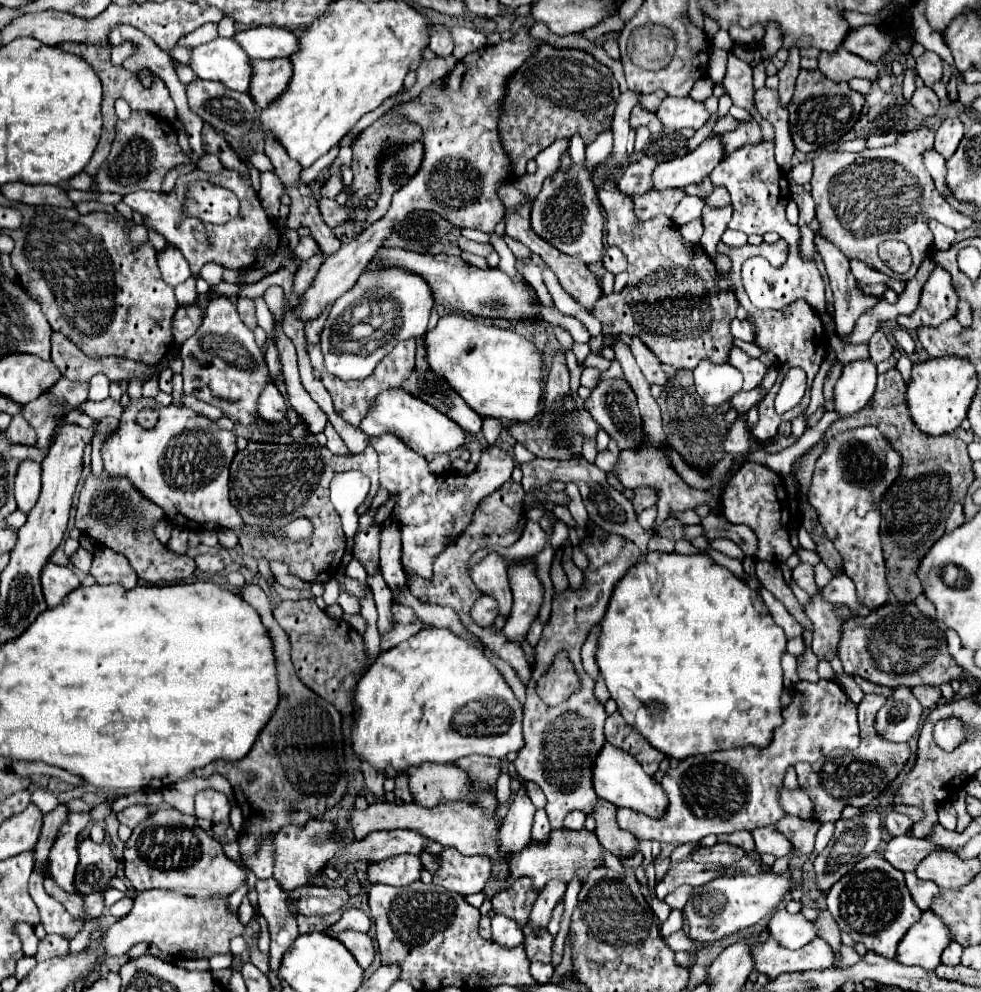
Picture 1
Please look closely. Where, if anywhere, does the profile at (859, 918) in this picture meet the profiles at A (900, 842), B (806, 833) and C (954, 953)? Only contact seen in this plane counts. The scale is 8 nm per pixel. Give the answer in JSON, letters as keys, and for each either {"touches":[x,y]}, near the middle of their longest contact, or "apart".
{"A":{"touches":[891,863]},"B":"apart","C":"apart"}

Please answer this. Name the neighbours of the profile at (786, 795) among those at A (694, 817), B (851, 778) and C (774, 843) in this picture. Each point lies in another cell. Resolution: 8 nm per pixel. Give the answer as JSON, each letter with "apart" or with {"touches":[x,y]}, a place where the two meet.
{"A":{"touches":[778,801]},"B":{"touches":[810,800]},"C":"apart"}

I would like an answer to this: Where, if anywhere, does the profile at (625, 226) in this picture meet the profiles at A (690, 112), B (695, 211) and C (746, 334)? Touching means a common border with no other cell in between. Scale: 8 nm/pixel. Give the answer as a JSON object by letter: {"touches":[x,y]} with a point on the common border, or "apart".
{"A":"apart","B":{"touches":[673,222]},"C":{"touches":[729,328]}}

